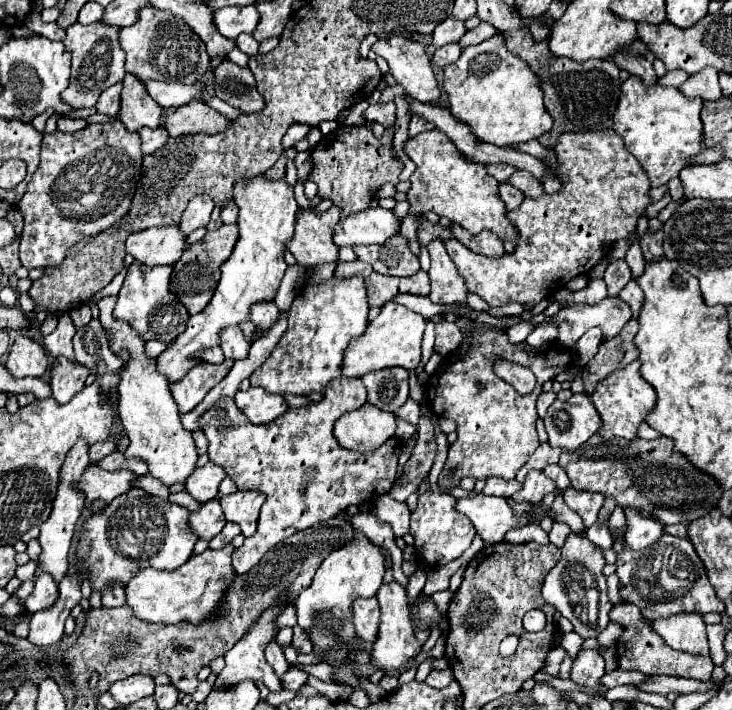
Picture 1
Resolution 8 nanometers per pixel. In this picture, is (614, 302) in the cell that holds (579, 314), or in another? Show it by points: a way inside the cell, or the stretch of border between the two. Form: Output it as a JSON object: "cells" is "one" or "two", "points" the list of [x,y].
{"cells":"one","points":[[596,314]]}

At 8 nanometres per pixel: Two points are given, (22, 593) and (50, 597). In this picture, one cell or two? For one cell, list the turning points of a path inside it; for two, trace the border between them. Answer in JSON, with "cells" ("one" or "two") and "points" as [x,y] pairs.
{"cells":"two","points":[[23,605],[26,603],[26,600],[31,596],[31,593],[33,593],[34,584],[37,582],[40,572]]}

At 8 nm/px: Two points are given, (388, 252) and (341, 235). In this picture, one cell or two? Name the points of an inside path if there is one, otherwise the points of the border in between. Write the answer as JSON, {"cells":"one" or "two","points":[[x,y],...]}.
{"cells":"two","points":[[354,248],[358,247],[359,245],[383,244],[386,243],[390,238],[393,238],[394,236],[397,236],[399,234]]}

